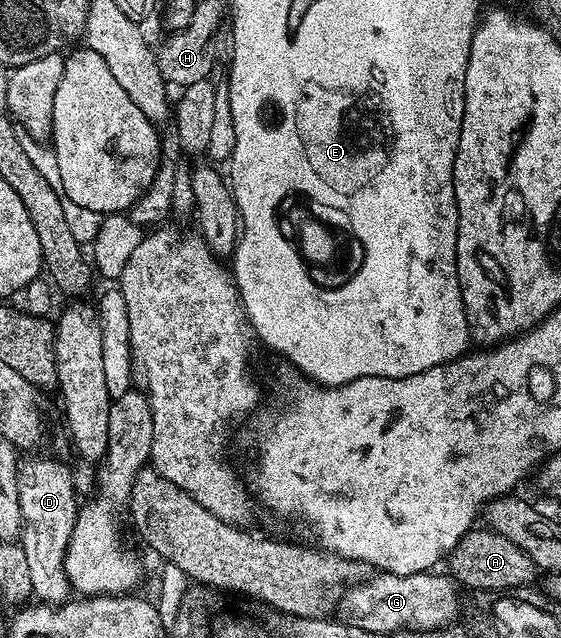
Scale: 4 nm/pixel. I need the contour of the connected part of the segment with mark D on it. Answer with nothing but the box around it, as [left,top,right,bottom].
[18,460,78,606]

